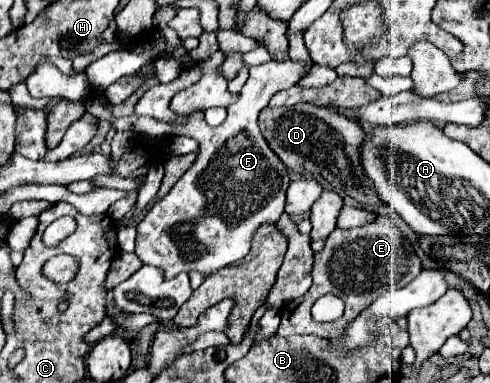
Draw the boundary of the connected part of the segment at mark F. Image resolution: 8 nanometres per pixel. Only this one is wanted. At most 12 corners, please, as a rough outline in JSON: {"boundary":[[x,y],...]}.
{"boundary":[[304,64],[252,66],[200,152],[138,224],[166,280],[244,258],[290,176],[256,120]]}

